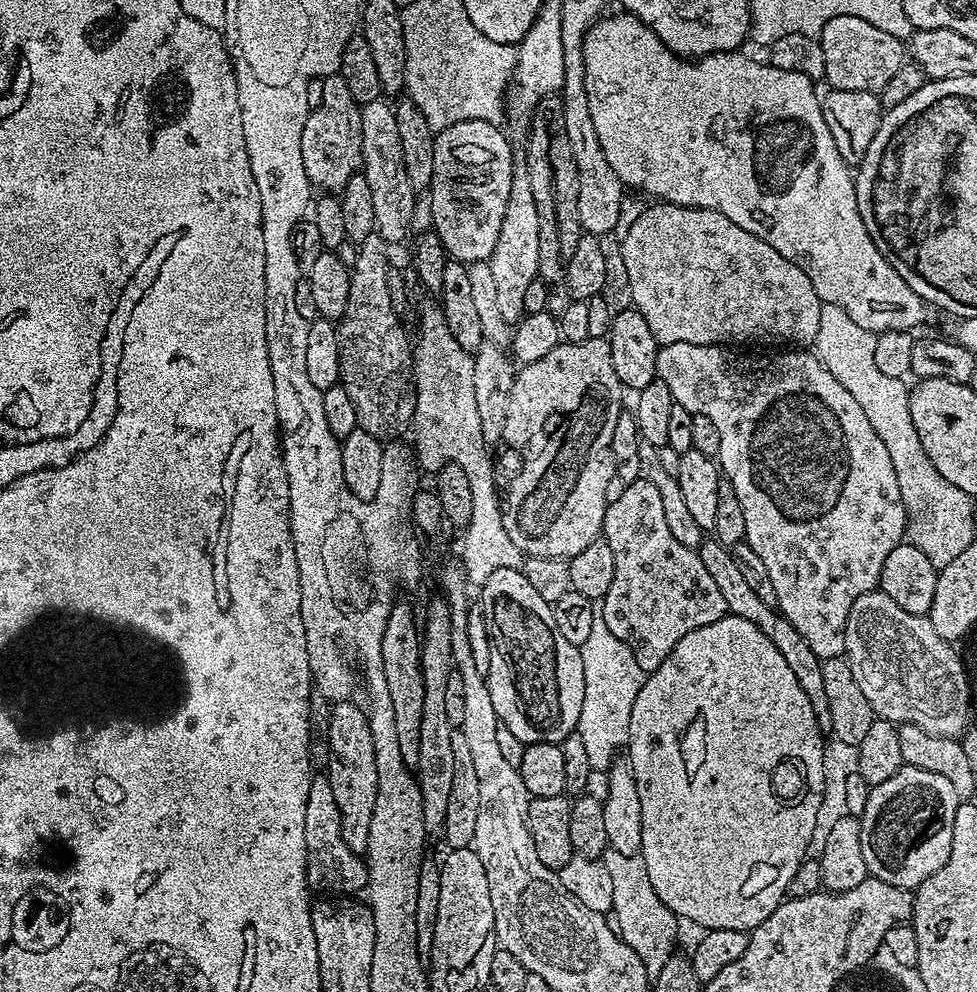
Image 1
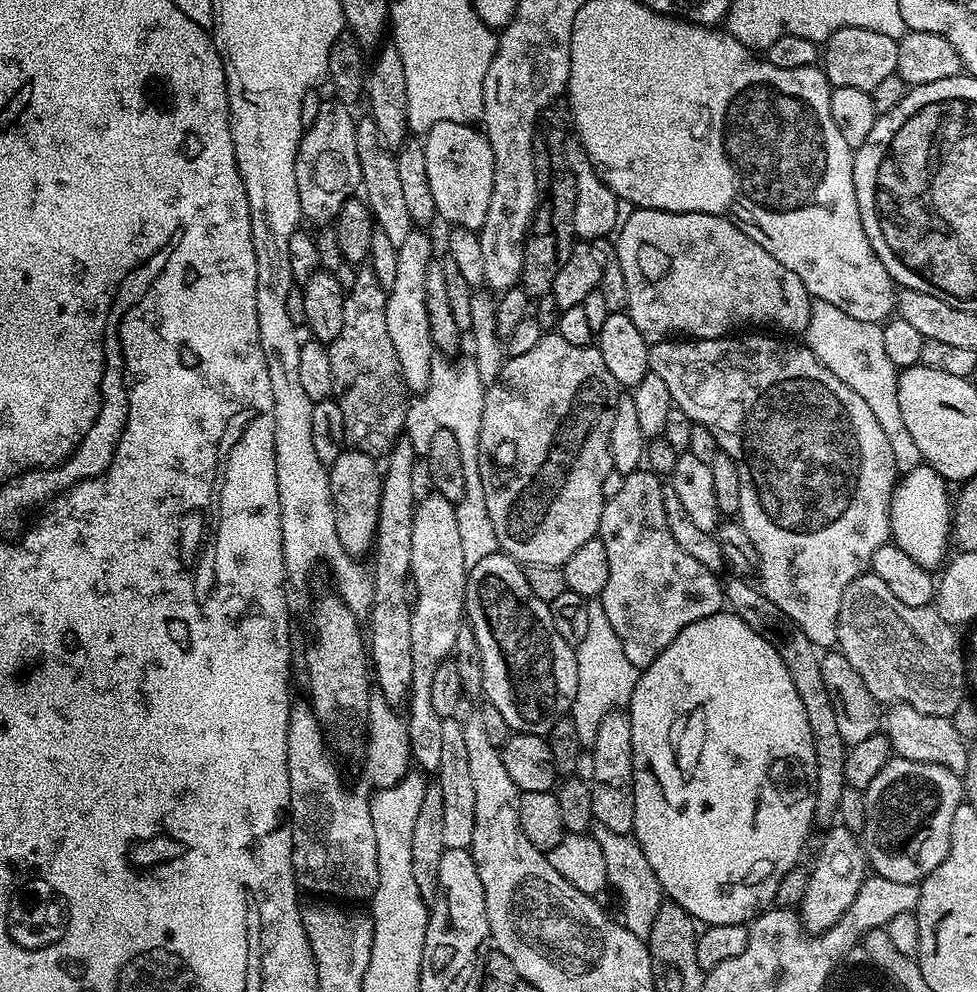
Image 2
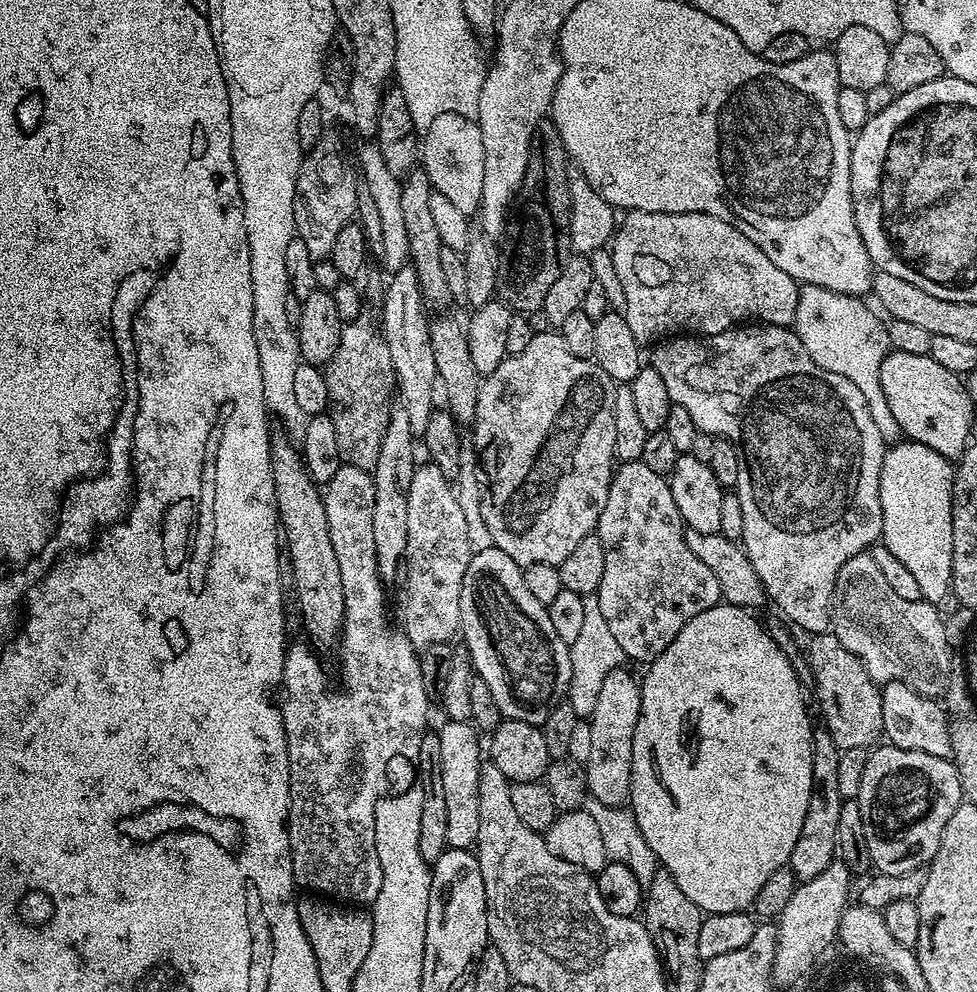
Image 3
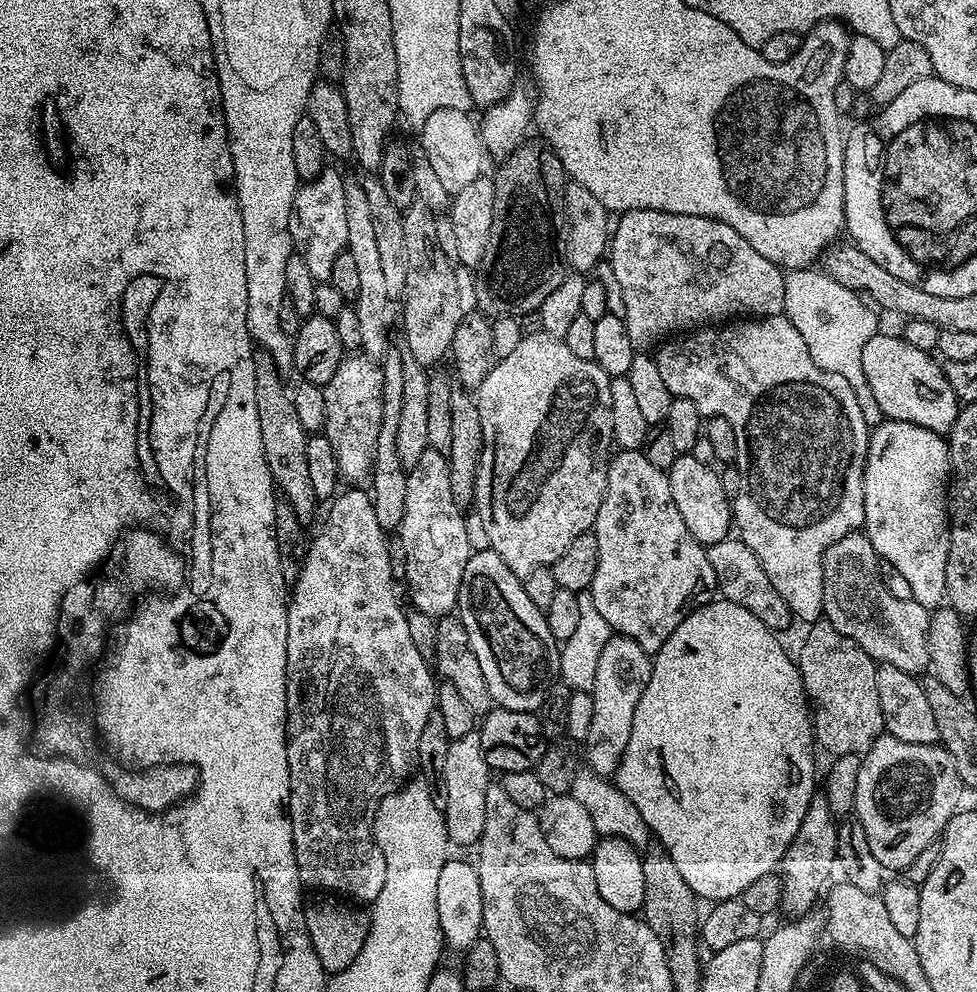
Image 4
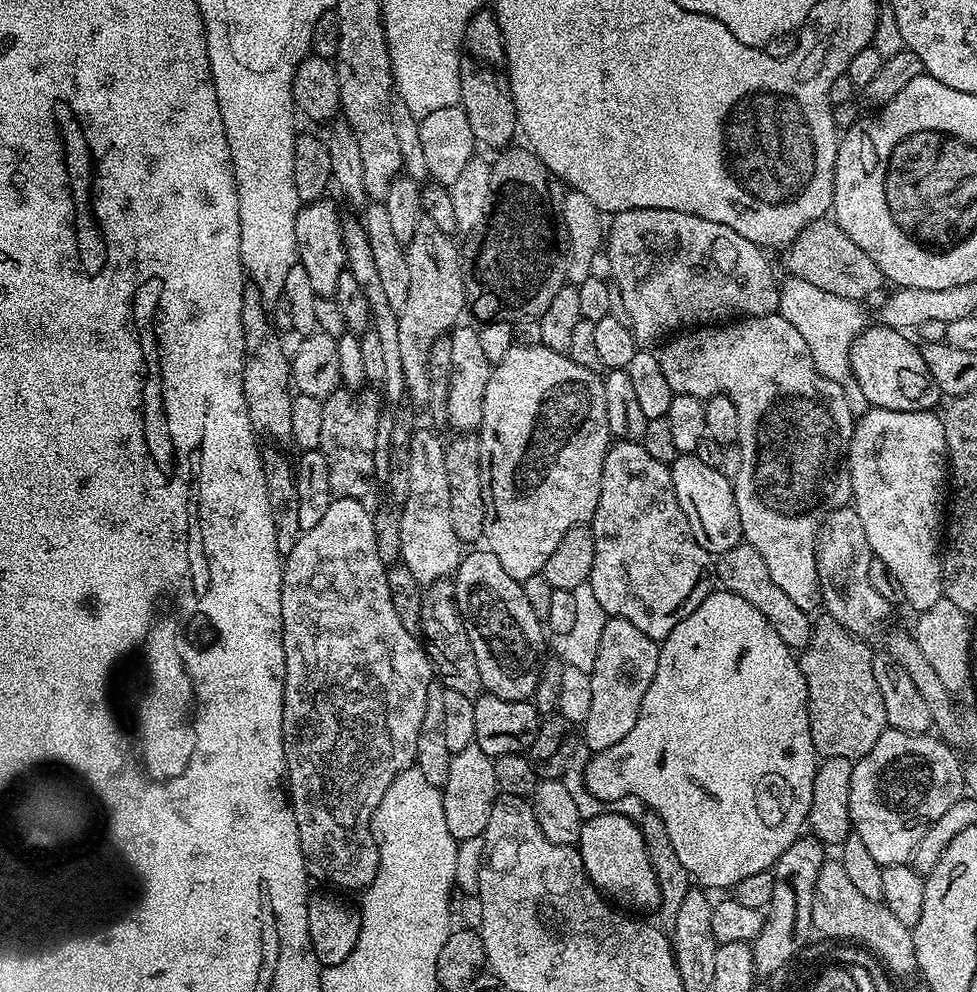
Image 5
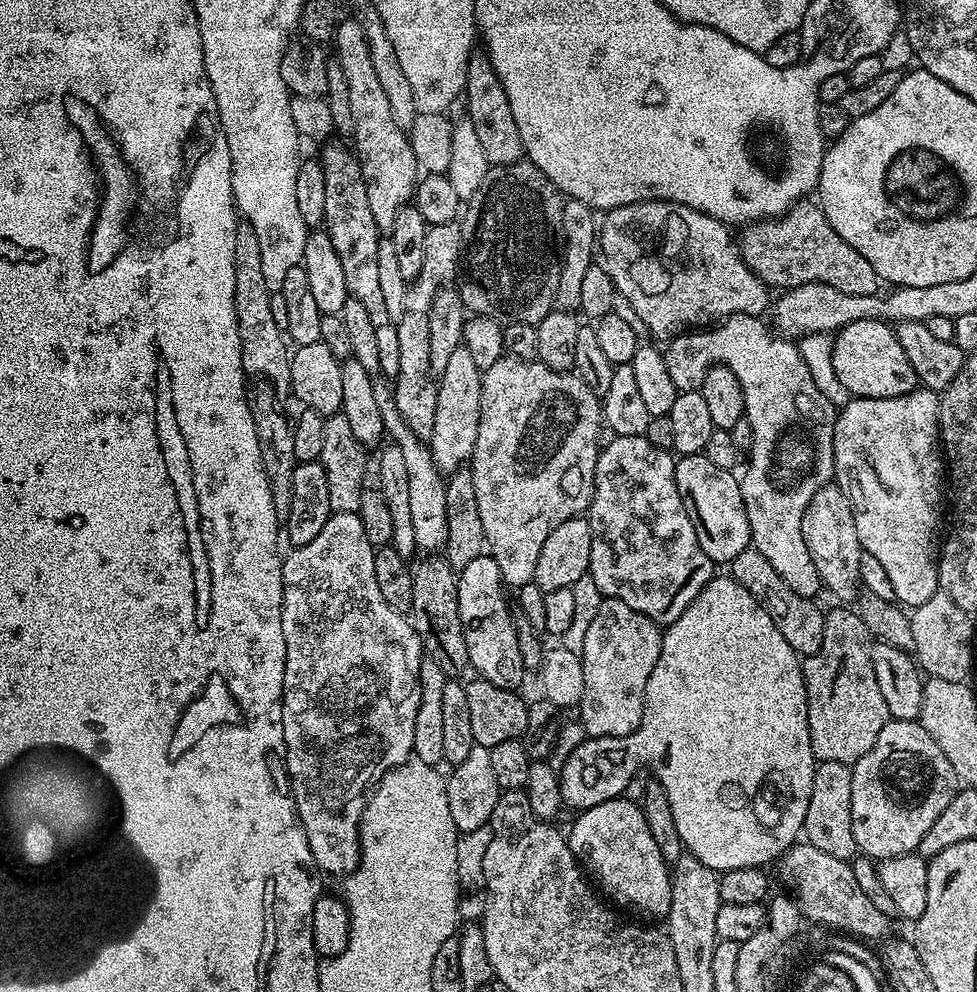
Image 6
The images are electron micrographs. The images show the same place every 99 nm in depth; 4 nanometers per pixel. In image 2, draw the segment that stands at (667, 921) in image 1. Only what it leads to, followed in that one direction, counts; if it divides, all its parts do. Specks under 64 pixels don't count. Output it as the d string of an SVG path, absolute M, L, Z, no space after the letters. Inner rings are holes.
M601 824L595 825L594 835L598 846L602 846L608 883L620 895L619 919L624 928L630 930L630 934L647 938L654 926L654 918L658 918L658 910L666 902L664 892L660 889L658 874L654 874L650 862L646 862L646 854L642 854L638 842L631 835L616 834L614 830L608 830Z

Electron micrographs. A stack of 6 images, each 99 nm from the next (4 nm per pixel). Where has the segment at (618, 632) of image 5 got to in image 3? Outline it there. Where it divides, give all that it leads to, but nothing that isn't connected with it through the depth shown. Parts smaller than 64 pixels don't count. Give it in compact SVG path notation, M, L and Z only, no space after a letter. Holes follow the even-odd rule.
M621 666L613 670L610 674L606 674L606 682L602 682L602 688L598 690L598 702L594 702L594 710L588 720L591 733L591 753L588 761L583 763L584 773L588 779L588 794L589 797L598 802L602 802L606 806L614 806L615 808L627 805L632 795L632 751L634 750L634 730L638 726L638 714L640 713L640 685L641 681L636 680L627 672L627 667Z

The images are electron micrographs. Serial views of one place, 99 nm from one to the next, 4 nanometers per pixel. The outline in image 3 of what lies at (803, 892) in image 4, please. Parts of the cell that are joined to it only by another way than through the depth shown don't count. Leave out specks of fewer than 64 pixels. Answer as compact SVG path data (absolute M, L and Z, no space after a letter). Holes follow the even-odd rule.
M826 730L812 733L812 778L813 786L810 794L810 806L806 810L806 822L802 822L802 834L798 834L798 842L794 842L794 850L790 854L787 867L792 869L797 881L803 882L822 874L826 866L837 859L836 835L838 834L838 814L842 814L844 799L838 794L838 758L841 749L837 748L834 738Z

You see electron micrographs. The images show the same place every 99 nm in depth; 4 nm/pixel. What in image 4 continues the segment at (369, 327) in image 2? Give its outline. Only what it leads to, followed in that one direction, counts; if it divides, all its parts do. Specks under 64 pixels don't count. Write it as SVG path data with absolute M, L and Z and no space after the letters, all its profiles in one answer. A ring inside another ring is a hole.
M363 354L345 355L334 378L323 389L326 422L322 434L334 450L339 479L348 486L371 485L374 450L378 450L378 430L382 430L382 367Z

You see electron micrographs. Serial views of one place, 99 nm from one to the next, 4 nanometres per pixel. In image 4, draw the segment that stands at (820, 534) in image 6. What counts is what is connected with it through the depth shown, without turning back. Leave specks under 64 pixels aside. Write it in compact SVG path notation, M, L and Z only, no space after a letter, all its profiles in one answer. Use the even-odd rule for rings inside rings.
M863 531L838 538L824 555L823 619L829 620L838 634L846 634L846 638L862 646L877 664L898 666L898 670L913 674L923 673L929 667L929 609L914 599L894 598L886 590L886 582L882 582L880 566L874 546Z

